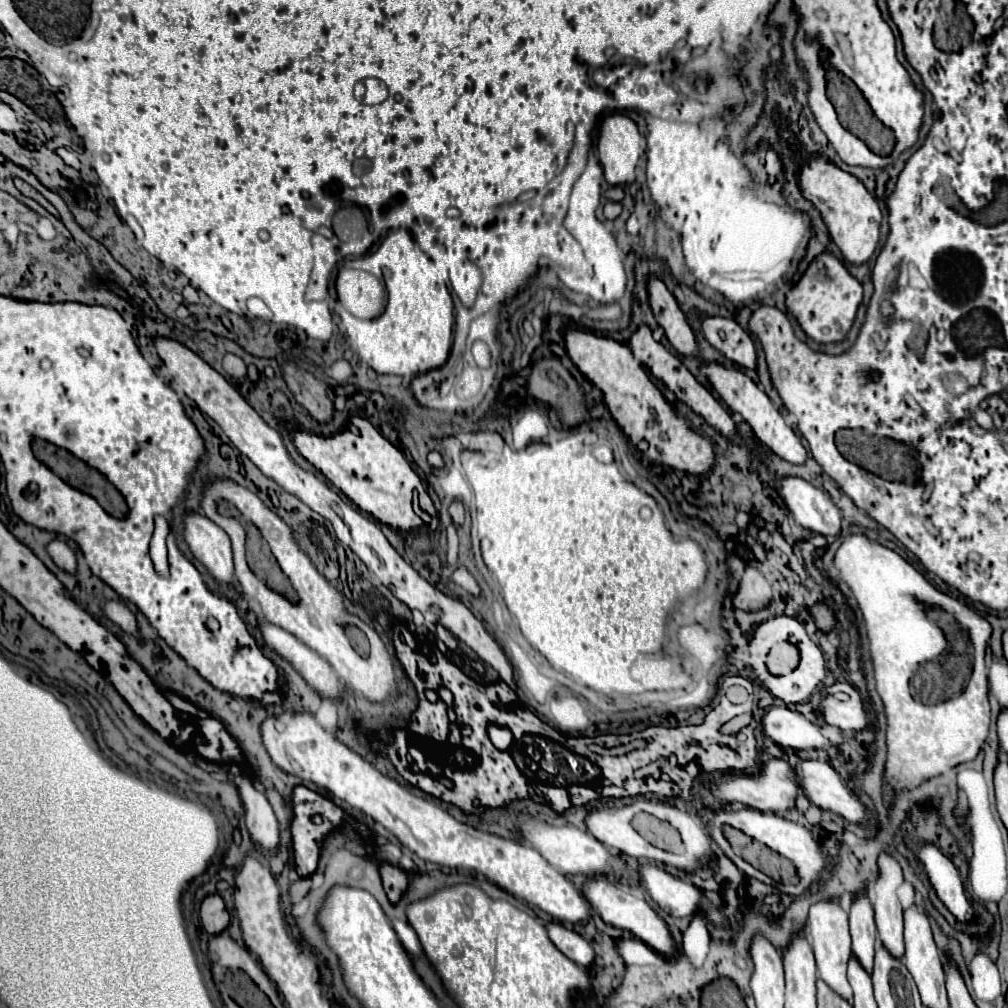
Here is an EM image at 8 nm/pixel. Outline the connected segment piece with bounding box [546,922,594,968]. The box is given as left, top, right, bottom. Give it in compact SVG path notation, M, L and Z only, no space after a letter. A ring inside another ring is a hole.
M550 922L546 926L548 930L548 936L550 940L554 942L554 946L564 954L568 956L572 962L588 968L592 962L594 962L594 948L592 944L588 944L580 934L564 928L562 924L556 924L556 922Z

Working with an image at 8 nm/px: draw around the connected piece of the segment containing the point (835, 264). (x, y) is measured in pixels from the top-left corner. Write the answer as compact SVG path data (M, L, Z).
M820 254L800 282L786 294L786 306L792 316L798 320L800 328L818 344L844 342L856 318L856 310L862 302L860 282L846 270L846 266L832 254Z

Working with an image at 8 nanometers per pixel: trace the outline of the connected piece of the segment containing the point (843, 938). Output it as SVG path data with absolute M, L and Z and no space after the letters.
M836 900L818 902L810 908L808 916L808 936L812 938L812 950L816 956L816 968L818 978L828 984L832 992L836 992L840 998L850 1000L852 990L848 988L846 980L846 964L850 960L850 940L848 940L848 914L840 908Z

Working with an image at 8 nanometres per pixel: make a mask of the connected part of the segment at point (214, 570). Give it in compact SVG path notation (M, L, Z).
M188 514L184 524L184 538L192 554L218 582L228 582L242 590L238 580L232 576L232 548L228 534L222 528L216 528L216 524L212 524L212 520L202 514Z

